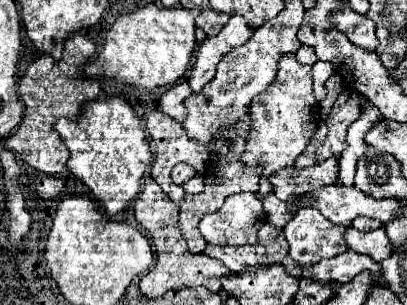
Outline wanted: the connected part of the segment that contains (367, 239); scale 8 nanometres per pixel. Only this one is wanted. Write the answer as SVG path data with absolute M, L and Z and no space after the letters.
M347 227L345 241L351 251L369 255L377 263L381 263L383 259L387 259L391 255L391 243L389 243L383 227L375 229L375 231L365 231L365 233L357 231L355 227Z

